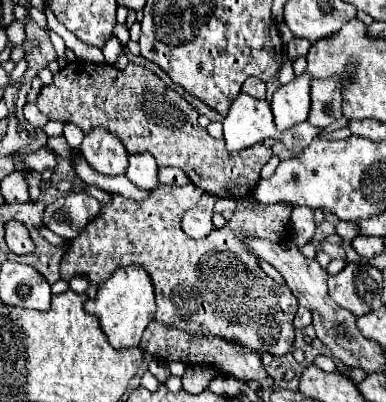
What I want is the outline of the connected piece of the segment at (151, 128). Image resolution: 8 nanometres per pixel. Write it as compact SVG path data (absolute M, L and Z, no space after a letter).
M70 61L54 75L52 85L42 87L36 105L50 121L74 123L84 133L96 127L110 131L124 143L128 153L146 151L160 167L182 169L196 187L216 197L238 199L252 193L260 181L260 169L272 157L272 149L262 143L240 153L228 153L224 141L210 137L206 129L198 127L198 111L180 93L170 89L150 69L134 63L118 71L112 65Z

